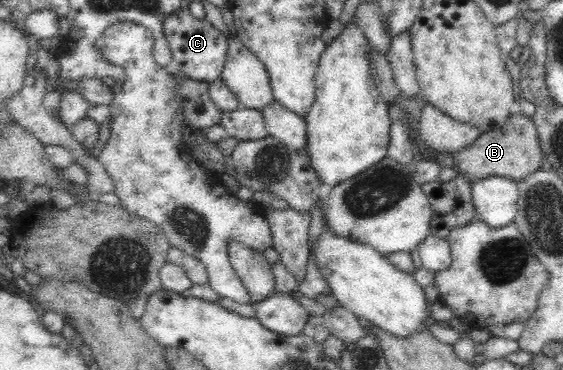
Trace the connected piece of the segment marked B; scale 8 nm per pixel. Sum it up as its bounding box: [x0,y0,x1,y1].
[451,113,543,182]

